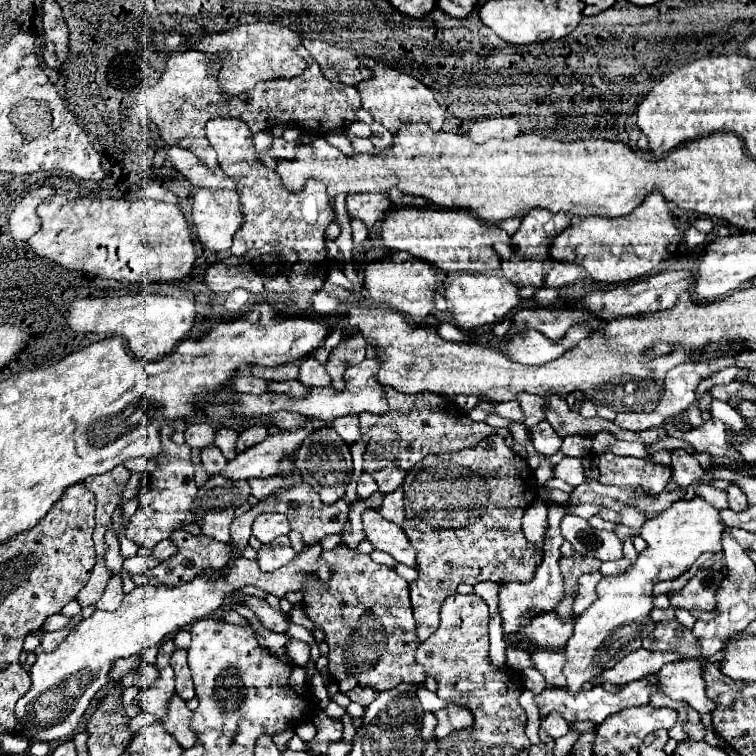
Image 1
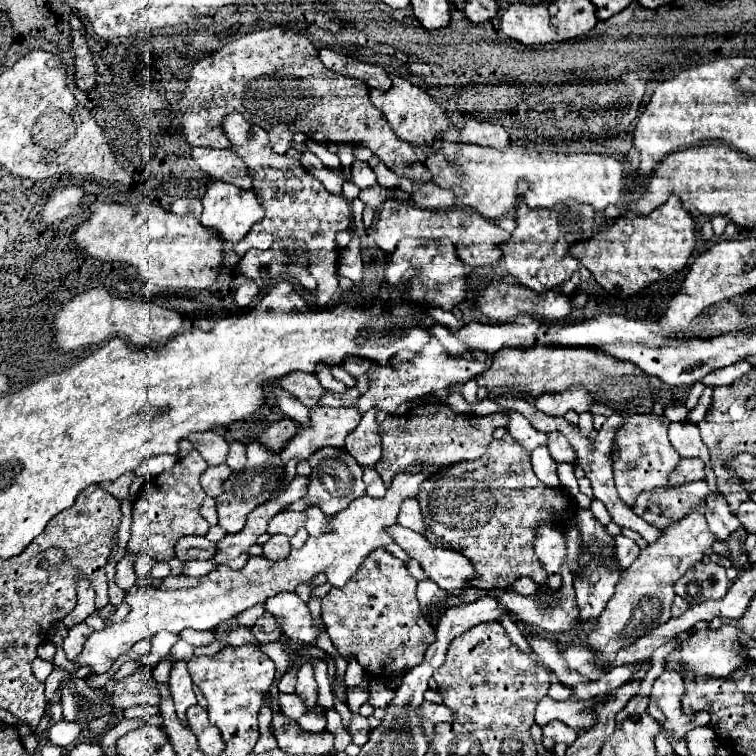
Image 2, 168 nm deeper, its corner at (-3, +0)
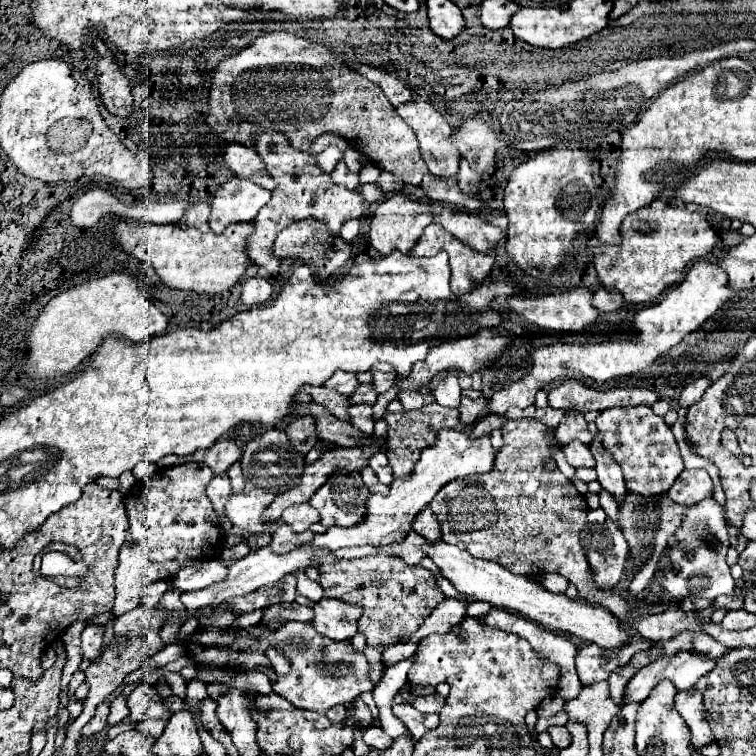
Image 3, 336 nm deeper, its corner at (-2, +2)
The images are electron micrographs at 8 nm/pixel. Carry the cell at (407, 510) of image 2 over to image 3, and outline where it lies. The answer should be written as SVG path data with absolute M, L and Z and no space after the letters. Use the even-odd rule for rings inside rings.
M429 508L421 510L419 514L415 514L411 528L413 528L417 534L421 534L423 538L431 540L431 542L441 538L441 528L439 528L439 522L433 518L433 512L431 512Z

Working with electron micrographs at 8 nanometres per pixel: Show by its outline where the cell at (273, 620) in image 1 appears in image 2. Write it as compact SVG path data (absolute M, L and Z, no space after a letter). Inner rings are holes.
M280 592L266 602L266 610L280 620L280 628L286 636L302 642L316 642L320 630L314 624L308 604L302 602L294 592Z

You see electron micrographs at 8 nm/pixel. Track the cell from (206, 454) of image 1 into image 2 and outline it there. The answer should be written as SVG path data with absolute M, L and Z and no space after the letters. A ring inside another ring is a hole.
M220 464L218 468L208 468L204 472L204 476L200 478L200 484L204 488L204 492L212 498L220 496L224 490L222 490L222 484L228 480L228 476L232 474L232 470L226 466L226 464Z

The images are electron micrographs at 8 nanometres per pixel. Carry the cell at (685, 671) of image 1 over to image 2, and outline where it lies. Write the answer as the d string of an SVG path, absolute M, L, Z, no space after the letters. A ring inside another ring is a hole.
M662 672L650 692L650 704L646 712L662 726L664 732L672 732L674 740L682 740L690 728L706 726L710 720L708 712L696 716L682 714L680 698L684 694L684 682L680 672Z

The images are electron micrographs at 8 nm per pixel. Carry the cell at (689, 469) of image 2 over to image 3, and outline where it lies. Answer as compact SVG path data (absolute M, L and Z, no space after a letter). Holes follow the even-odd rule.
M703 468L683 470L677 476L677 482L667 492L667 496L677 504L697 504L711 494L713 494L711 478Z

